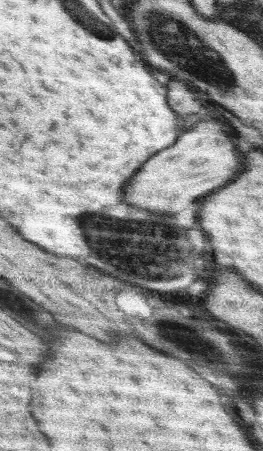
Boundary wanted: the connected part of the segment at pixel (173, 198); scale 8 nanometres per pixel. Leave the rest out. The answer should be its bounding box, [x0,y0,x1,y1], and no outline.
[126,119,244,213]

